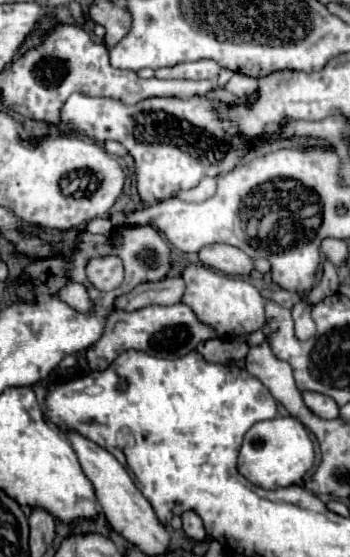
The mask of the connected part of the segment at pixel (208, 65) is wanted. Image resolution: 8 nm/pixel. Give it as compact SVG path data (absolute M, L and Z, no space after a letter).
M200 59L194 63L180 63L178 67L158 69L156 79L216 79L220 65L212 59Z

